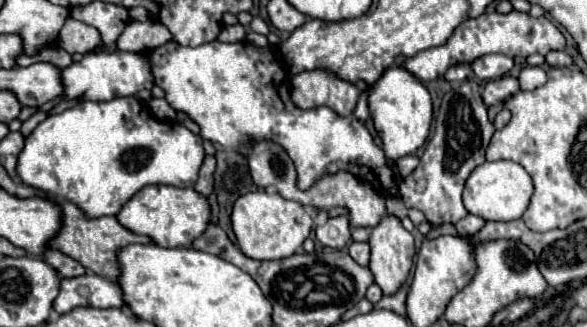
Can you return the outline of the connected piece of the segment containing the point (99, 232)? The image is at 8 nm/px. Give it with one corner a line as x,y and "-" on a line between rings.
60,201
60,205
62,205
62,211
64,211
62,231
50,243
50,247
70,255
72,259
82,263
86,269
90,269
96,275
102,275
102,277
106,277
110,281
118,279
120,273
122,273
120,271
120,263
116,259
116,251
120,251
122,247
128,247
132,243
152,243
150,237
136,235
136,233
128,231
126,227
122,227
116,217
96,217
96,219
90,219
90,217
84,215
84,211
80,207
76,207
70,201

